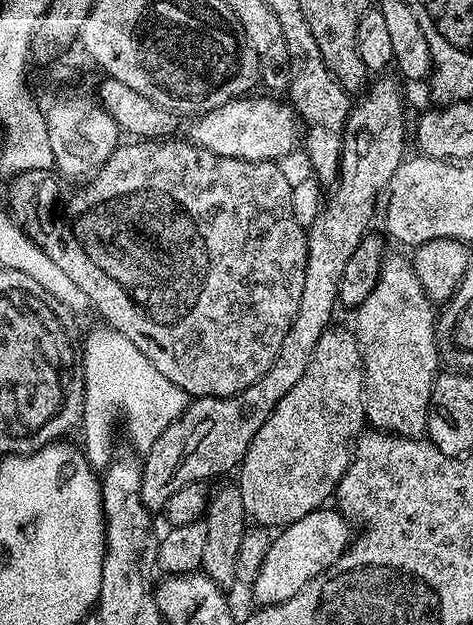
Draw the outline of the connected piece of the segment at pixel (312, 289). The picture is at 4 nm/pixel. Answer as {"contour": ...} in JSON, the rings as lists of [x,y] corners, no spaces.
{"contour":[[[392,76],[392,77],[393,78],[383,77],[380,79],[380,81],[372,80],[370,82],[369,88],[366,90],[366,92],[364,92],[362,94],[362,96],[360,96],[358,98],[358,100],[356,100],[354,102],[354,104],[352,104],[351,111],[347,115],[347,122],[345,123],[345,127],[343,128],[343,155],[342,155],[341,160],[339,160],[339,176],[337,178],[337,182],[334,184],[334,187],[333,187],[333,188],[335,188],[335,194],[333,194],[332,197],[328,199],[328,201],[326,198],[325,204],[322,206],[322,208],[320,208],[319,213],[315,216],[315,222],[312,223],[312,225],[310,225],[310,227],[307,229],[307,266],[305,267],[305,291],[301,291],[301,307],[297,307],[297,319],[293,319],[293,327],[289,327],[289,335],[285,335],[285,343],[281,343],[281,351],[277,355],[277,359],[273,363],[273,367],[271,368],[270,371],[268,371],[268,373],[266,373],[265,375],[261,375],[261,379],[257,379],[257,383],[253,383],[245,391],[241,391],[240,393],[234,393],[234,395],[232,395],[232,397],[197,397],[197,398],[194,398],[194,400],[192,400],[190,402],[190,404],[188,404],[186,411],[184,411],[184,413],[182,413],[182,415],[180,417],[178,417],[178,419],[176,419],[176,421],[174,421],[173,423],[169,423],[169,427],[165,427],[165,431],[161,431],[161,435],[157,439],[157,443],[153,443],[153,447],[151,449],[146,450],[144,457],[147,457],[147,458],[145,458],[143,461],[143,474],[140,472],[137,477],[137,491],[141,495],[141,499],[143,500],[143,506],[146,507],[146,509],[150,509],[152,511],[162,511],[162,510],[166,509],[167,501],[169,499],[173,499],[177,494],[179,494],[179,492],[181,491],[181,487],[185,487],[186,485],[193,485],[196,483],[206,482],[208,480],[206,477],[215,477],[218,475],[218,473],[227,473],[230,471],[231,468],[232,468],[231,469],[231,472],[232,472],[232,470],[234,470],[236,468],[236,466],[238,466],[240,464],[240,462],[242,462],[243,456],[245,455],[245,451],[253,443],[253,435],[257,435],[257,431],[261,427],[261,423],[265,423],[265,419],[269,419],[269,415],[273,411],[273,407],[277,407],[277,403],[281,403],[281,399],[284,397],[284,395],[286,393],[288,393],[289,391],[293,391],[293,386],[297,384],[297,379],[301,379],[301,375],[305,375],[305,370],[307,370],[309,368],[309,363],[313,359],[313,351],[317,351],[317,343],[321,339],[321,335],[332,324],[331,316],[334,315],[335,309],[337,310],[337,302],[339,299],[339,284],[341,283],[341,271],[345,271],[345,263],[349,263],[350,257],[353,256],[353,251],[357,251],[357,243],[361,243],[361,239],[372,228],[371,220],[373,220],[375,217],[375,200],[377,200],[378,197],[380,200],[381,194],[384,192],[384,190],[386,190],[387,186],[390,185],[391,180],[393,179],[393,175],[397,171],[397,167],[405,159],[405,152],[403,153],[403,148],[406,147],[407,141],[408,141],[408,145],[409,145],[409,121],[408,121],[408,125],[407,125],[406,119],[403,118],[403,89],[401,86],[398,85],[398,83],[400,84],[400,82],[398,80],[396,80],[396,78],[394,76]]]}

